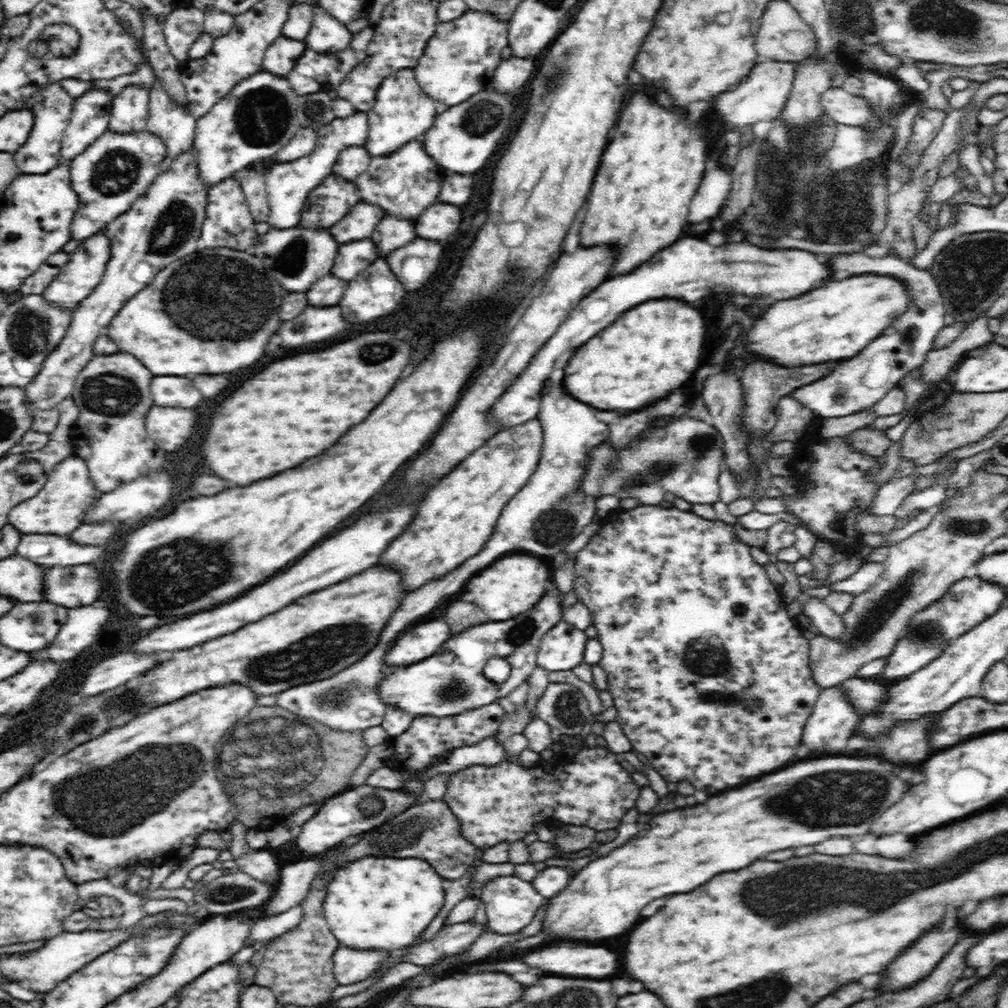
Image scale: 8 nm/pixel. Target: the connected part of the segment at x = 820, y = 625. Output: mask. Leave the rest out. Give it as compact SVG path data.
M808 598L804 602L800 613L807 616L810 622L816 626L817 634L836 640L843 638L845 629L842 617L824 604L823 600Z

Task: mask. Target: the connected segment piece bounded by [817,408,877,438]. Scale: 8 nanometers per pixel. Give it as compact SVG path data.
M871 408L848 416L824 418L820 421L817 432L824 438L848 436L856 429L870 426L876 418L877 414Z

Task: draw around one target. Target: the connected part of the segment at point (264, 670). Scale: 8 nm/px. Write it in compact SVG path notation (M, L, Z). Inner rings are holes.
M372 566L342 584L304 596L300 602L262 618L260 622L248 624L238 632L176 652L172 660L146 672L132 694L136 694L140 702L160 705L230 682L240 682L252 688L256 695L266 696L298 684L326 680L354 664L354 660L360 660L378 644L386 620L390 620L400 602L402 576L392 568ZM288 642L292 642L290 648Z

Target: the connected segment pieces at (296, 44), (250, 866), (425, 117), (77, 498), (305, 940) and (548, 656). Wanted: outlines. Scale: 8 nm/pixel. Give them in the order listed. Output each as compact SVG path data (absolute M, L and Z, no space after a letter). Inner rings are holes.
M280 35L267 48L261 70L286 77L296 66L297 60L306 50L306 46L305 41L292 40Z
M269 848L252 849L234 859L234 868L258 880L278 885L281 864Z
M411 68L392 72L379 84L374 108L366 114L369 132L365 147L373 158L389 156L410 140L423 140L422 136L434 126L437 118L436 102L423 92Z
M70 455L58 462L47 476L46 484L36 496L22 504L17 504L8 514L8 524L18 529L22 535L56 534L68 536L83 523L83 514L90 509L102 494L90 476L86 461L79 456Z
M322 870L310 882L312 890L300 902L302 912L300 922L292 929L268 941L268 944L264 943L264 953L260 966L255 972L254 983L269 988L276 995L279 1004L312 1007L312 1004L326 1001L332 990L339 985L333 973L333 954L341 944L326 926L322 911L324 888L330 882L330 876L332 874L326 876ZM314 900L318 902L318 906L312 904Z
M562 608L562 619L558 620L554 627L542 636L541 644L537 652L537 666L550 670L573 670L579 664L584 663L584 653L589 637L585 632L575 626L568 624L563 619L564 608Z

